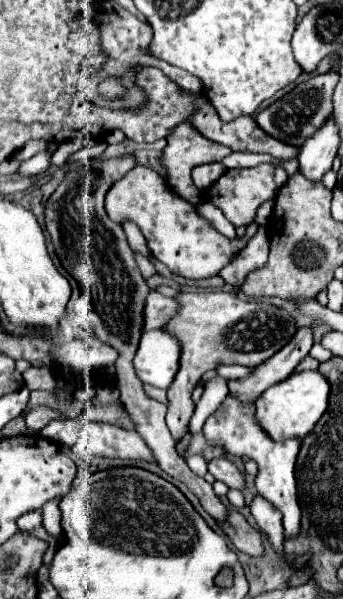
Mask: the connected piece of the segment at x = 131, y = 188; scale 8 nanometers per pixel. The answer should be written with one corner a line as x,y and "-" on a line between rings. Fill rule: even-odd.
146,166
132,168
122,180
118,180
106,194
106,214
116,224
134,222
144,234
152,256
166,264
174,274
184,278
210,278
218,276
224,266
232,262
232,258
248,244
248,240
256,234
258,226
254,222
246,228
242,238
230,240
222,236
210,220
202,218
194,204
180,198
168,182

